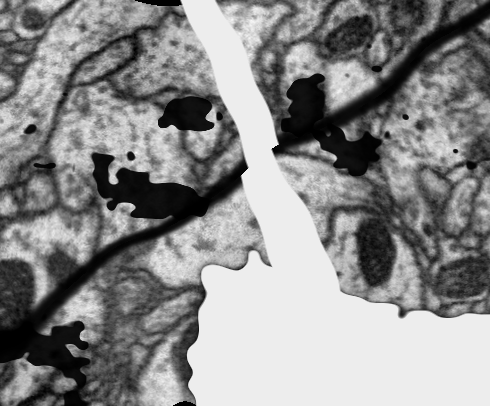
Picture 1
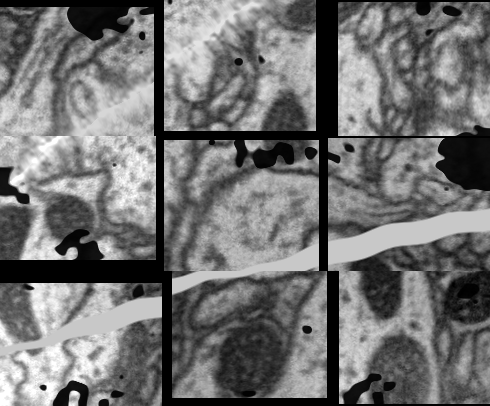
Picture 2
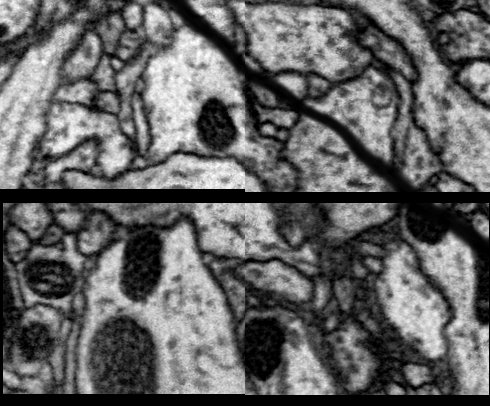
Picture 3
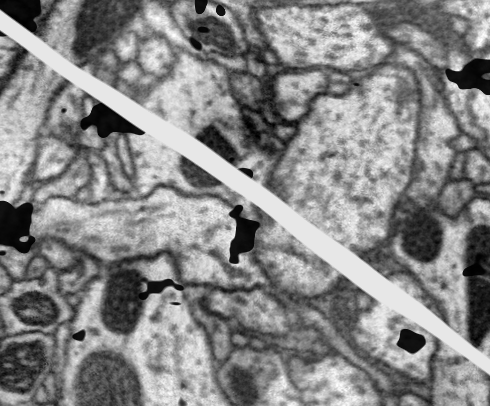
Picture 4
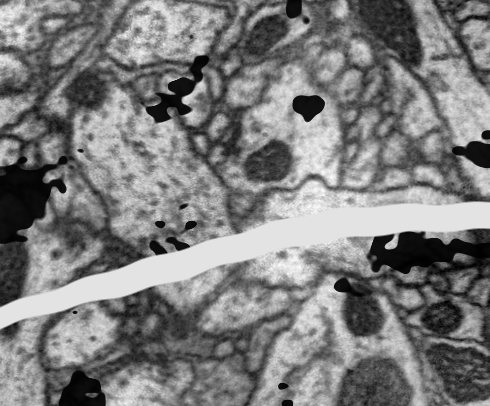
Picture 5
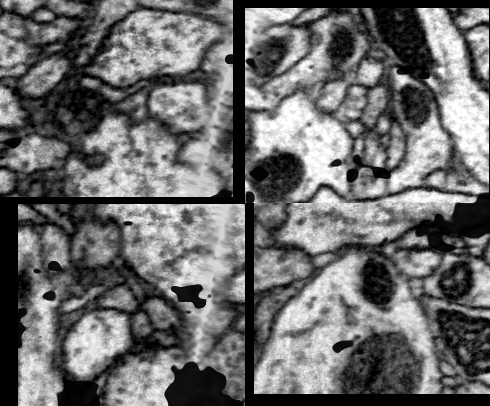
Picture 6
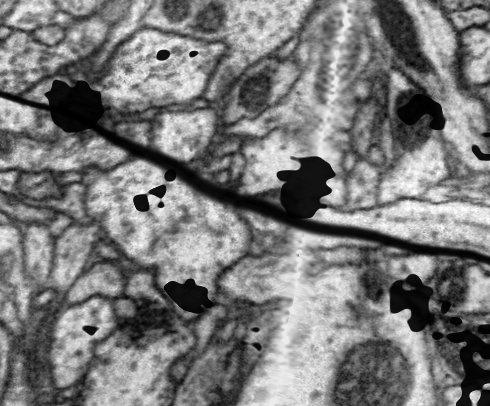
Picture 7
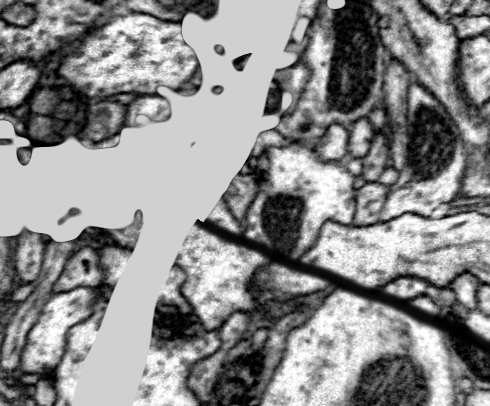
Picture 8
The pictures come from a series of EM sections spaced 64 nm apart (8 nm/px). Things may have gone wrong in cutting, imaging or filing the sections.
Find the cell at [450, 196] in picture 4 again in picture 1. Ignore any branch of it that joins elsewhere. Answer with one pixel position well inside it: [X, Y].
[40, 192]

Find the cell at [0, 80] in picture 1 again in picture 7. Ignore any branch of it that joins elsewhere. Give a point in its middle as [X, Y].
[3, 109]

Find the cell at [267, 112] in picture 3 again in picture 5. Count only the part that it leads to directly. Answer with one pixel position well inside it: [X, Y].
[202, 144]

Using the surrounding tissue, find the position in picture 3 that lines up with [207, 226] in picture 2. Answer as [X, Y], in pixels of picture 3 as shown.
[293, 209]

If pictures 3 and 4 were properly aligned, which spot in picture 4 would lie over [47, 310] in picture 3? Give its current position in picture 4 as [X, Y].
[33, 336]

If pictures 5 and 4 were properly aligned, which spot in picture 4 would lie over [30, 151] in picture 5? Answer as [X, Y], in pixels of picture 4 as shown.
[456, 166]

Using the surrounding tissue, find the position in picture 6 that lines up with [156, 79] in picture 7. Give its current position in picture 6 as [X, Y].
[147, 57]

